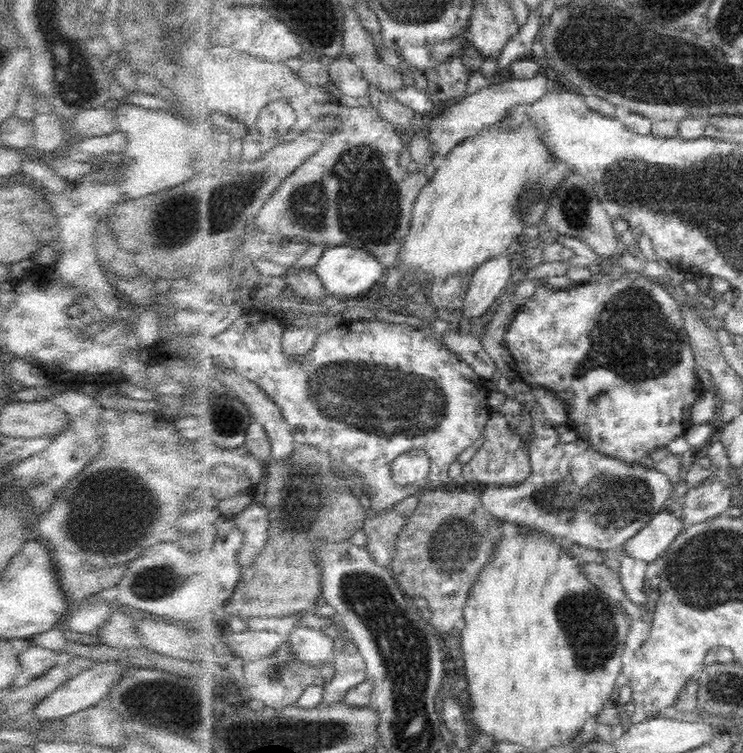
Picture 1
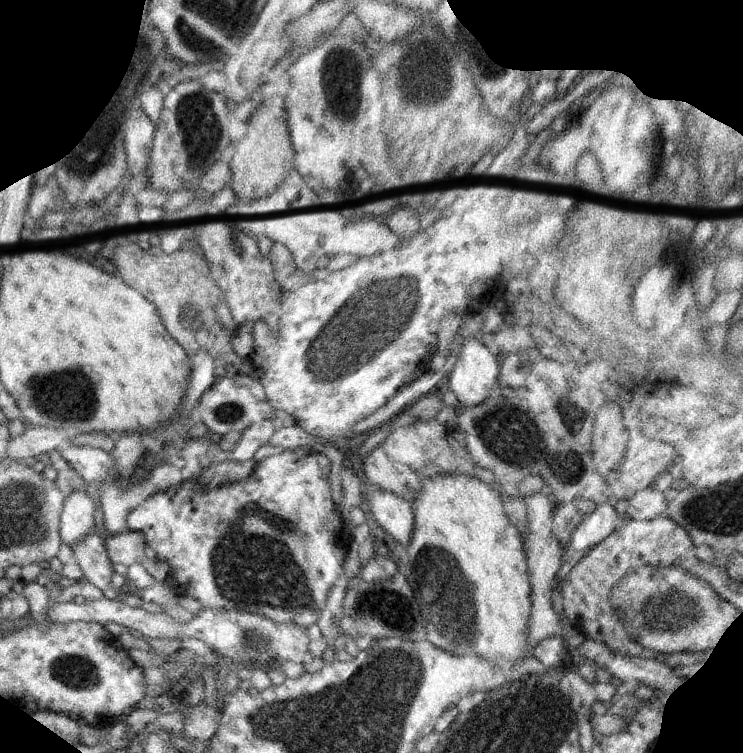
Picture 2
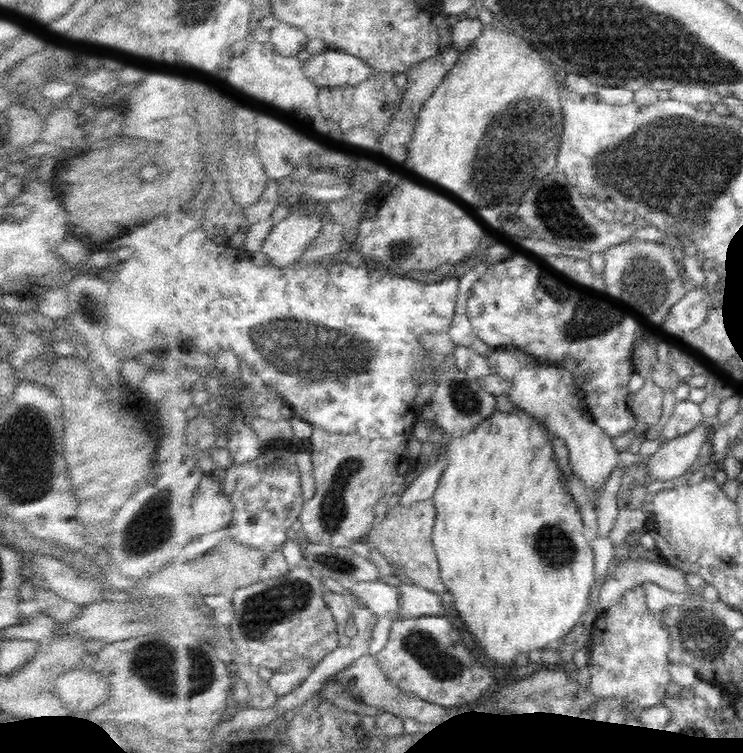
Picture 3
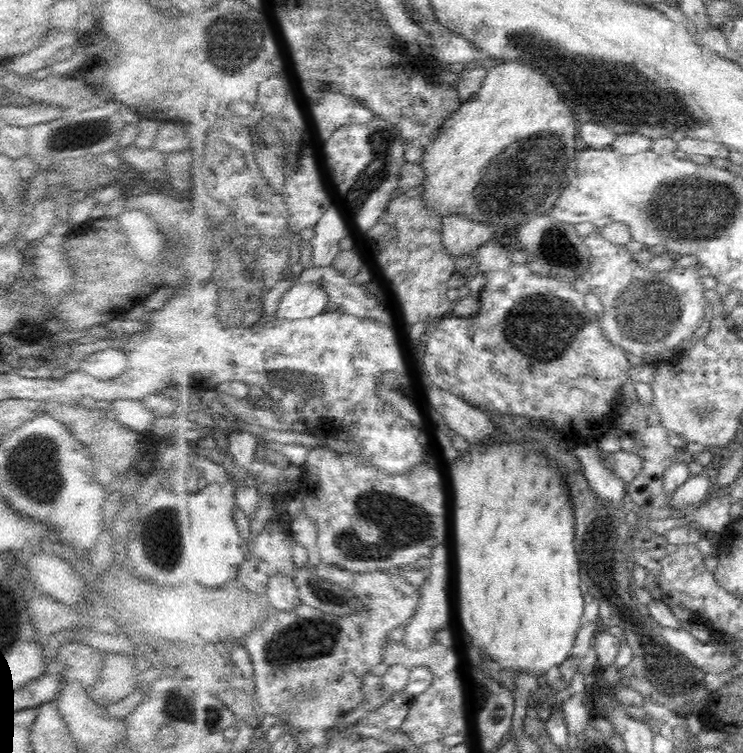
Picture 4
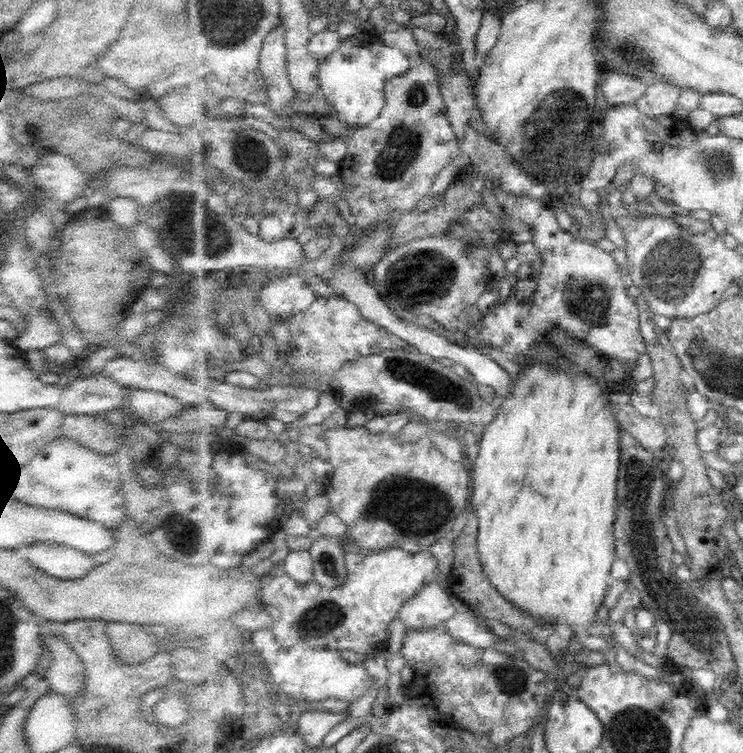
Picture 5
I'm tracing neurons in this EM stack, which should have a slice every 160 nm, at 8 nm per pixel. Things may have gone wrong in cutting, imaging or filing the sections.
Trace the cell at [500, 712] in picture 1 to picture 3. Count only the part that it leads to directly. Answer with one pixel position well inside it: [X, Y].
[511, 550]

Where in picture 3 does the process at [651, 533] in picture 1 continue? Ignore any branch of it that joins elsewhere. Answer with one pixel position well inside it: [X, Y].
[674, 458]

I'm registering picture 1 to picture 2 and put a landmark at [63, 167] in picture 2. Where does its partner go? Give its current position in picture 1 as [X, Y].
[391, 749]

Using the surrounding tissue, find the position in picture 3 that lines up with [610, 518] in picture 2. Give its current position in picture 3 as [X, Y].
[327, 64]

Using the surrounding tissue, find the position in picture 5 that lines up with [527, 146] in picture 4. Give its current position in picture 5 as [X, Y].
[548, 106]

